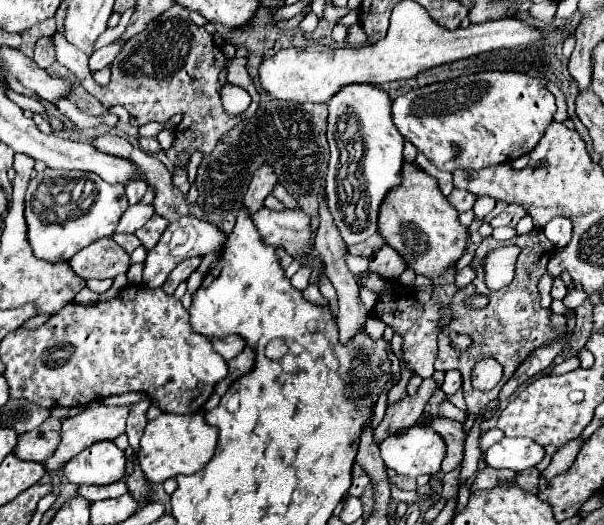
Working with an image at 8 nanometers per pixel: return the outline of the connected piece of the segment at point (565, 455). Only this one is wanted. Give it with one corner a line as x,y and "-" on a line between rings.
577,437
575,441
565,443
565,447
571,447
571,449
557,449
553,459
551,459
551,463
549,463
549,467
543,471
543,477
545,479
553,479
553,477
565,473
573,465
573,461
575,461
575,457
577,457
577,453
579,453
583,443
585,443
585,439

